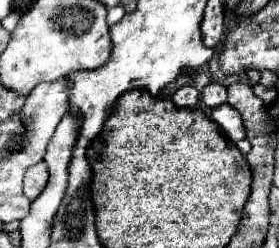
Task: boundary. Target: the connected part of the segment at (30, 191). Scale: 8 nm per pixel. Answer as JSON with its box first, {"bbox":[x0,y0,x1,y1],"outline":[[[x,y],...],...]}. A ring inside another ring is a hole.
{"bbox":[24,160,50,200],"outline":[[[44,160],[38,162],[38,164],[34,164],[34,166],[30,166],[30,168],[26,170],[24,190],[26,190],[26,196],[28,196],[30,200],[38,198],[38,194],[46,188],[48,176],[50,176],[50,174],[48,174],[48,166],[46,166]]]}

